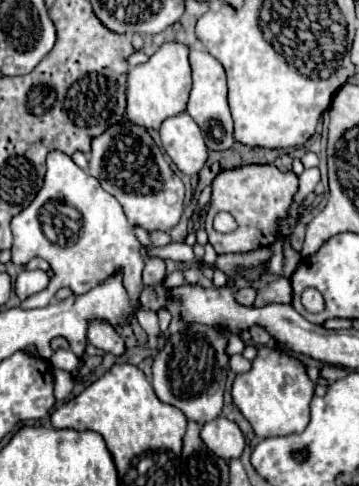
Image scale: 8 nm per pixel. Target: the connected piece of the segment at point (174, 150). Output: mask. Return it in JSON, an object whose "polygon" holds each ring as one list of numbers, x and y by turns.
{"polygon":[[188,113,164,121,160,127,160,139,172,163,184,175,198,175,206,165,208,147,202,139,200,127,192,121,192,117,188,117]]}

